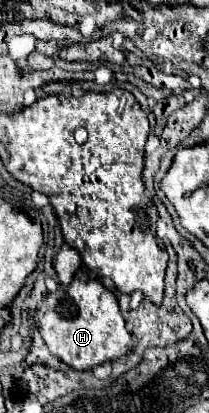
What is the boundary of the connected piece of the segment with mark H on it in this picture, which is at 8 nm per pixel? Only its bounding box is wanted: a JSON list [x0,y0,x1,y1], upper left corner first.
[35,272,131,370]

